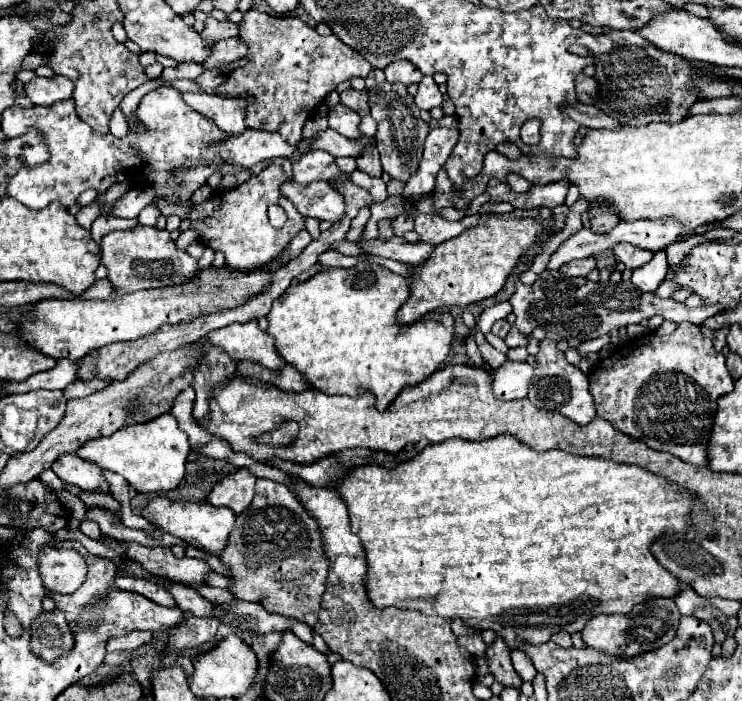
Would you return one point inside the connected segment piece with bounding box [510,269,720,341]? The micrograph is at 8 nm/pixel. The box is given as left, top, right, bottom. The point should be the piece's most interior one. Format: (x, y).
(564, 306)

